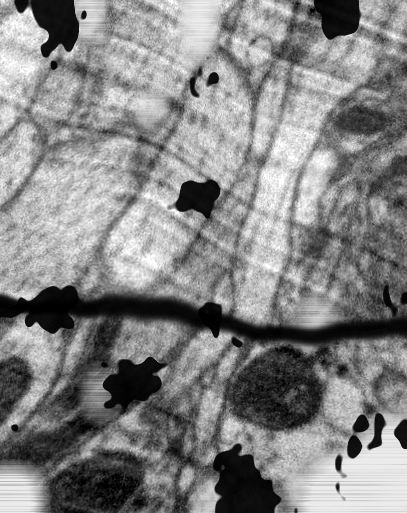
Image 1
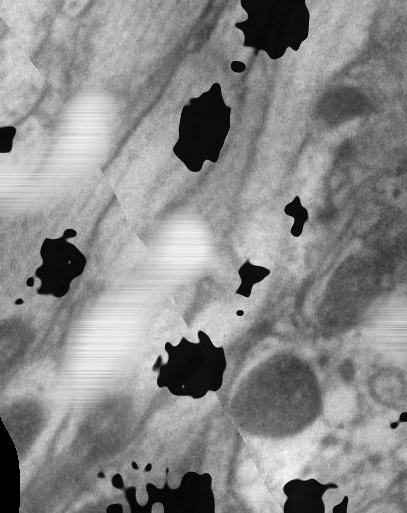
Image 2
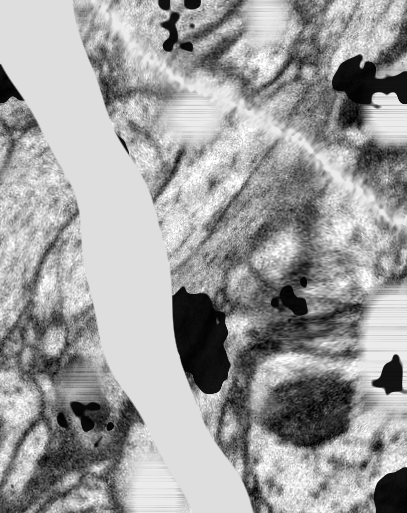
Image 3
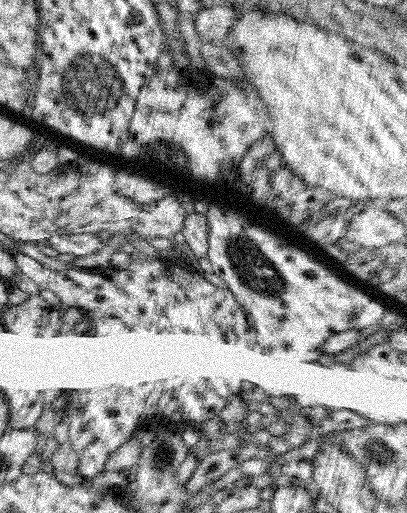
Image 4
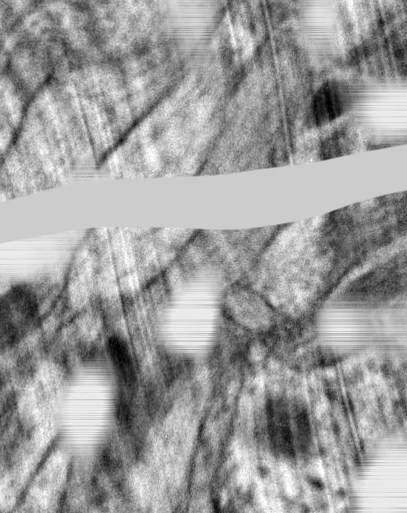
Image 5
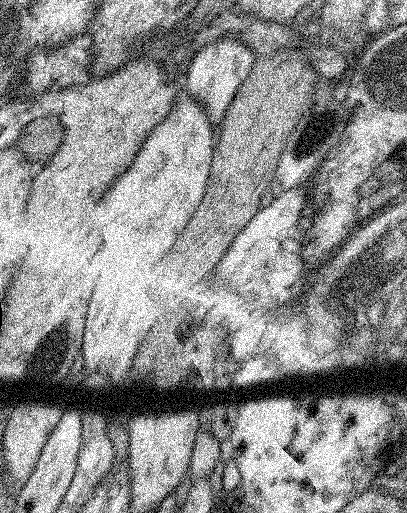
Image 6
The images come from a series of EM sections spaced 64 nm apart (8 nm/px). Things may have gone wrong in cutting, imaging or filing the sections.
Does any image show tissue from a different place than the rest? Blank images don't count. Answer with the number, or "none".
4

